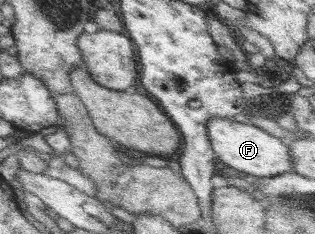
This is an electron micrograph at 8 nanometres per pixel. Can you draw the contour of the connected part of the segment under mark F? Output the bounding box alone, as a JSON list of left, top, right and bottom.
[207,118,293,179]

